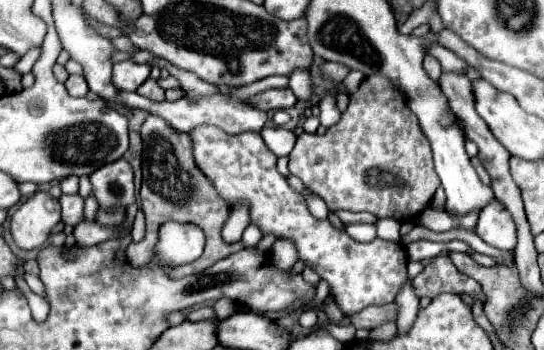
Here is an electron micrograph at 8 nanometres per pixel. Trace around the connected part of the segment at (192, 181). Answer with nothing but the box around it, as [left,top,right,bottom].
[127,115,245,277]

